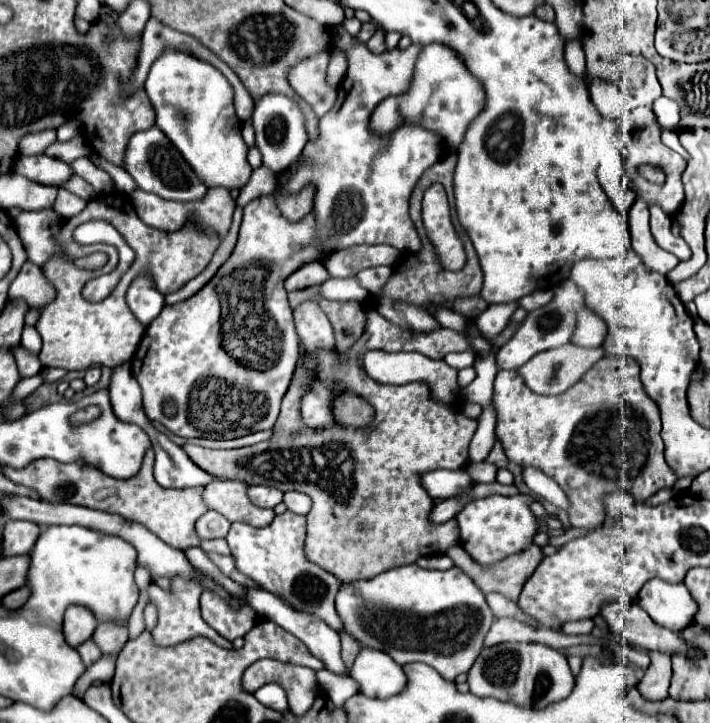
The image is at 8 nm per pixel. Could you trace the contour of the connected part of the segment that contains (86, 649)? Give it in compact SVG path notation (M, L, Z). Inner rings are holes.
M89 639L89 641L85 641L83 645L79 645L79 647L77 647L77 651L79 651L79 655L81 655L81 661L83 661L87 667L101 659L101 651L95 647L95 643L93 643L91 639Z

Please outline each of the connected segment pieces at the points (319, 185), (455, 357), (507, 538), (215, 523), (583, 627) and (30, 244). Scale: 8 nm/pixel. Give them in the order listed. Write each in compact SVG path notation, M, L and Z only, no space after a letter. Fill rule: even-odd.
M333 25L331 31L335 31L333 47L345 53L349 69L339 85L337 103L319 119L319 137L309 141L303 149L303 165L291 177L289 185L285 185L285 189L257 197L243 209L243 223L231 257L193 297L175 305L165 305L159 317L153 319L145 329L145 335L131 357L131 373L141 385L147 417L151 421L159 421L179 437L237 439L249 433L273 429L281 399L291 385L301 355L293 313L287 297L283 297L285 277L309 261L323 261L329 253L353 245L387 243L399 251L417 251L421 247L421 239L417 237L415 225L409 217L409 197L425 169L439 161L443 153L443 139L413 125L403 125L385 137L369 133L369 117L379 101L383 97L407 91L413 75L413 63L421 51L421 45L373 55L365 43L349 35L343 25ZM307 185L315 187L313 209L301 221L289 223L289 219L285 219L277 207L277 197L281 193L295 195ZM165 399L173 399L177 403L177 415L173 419L165 417L161 411Z
M461 351L461 353L449 353L445 357L445 361L455 367L455 369L465 369L465 367L471 367L473 361L475 361L475 353L473 351Z
M491 495L485 499L477 499L465 505L465 509L457 515L459 531L461 531L461 547L481 565L493 565L493 561L501 561L501 557L511 557L511 553L519 553L533 545L533 537L539 531L539 521L529 511L529 503L533 499L529 495Z
M207 511L205 515L201 515L195 523L195 529L197 529L197 535L201 539L217 539L217 537L225 537L227 531L229 531L231 523L219 515L217 511Z
M583 619L583 621L569 621L561 627L561 633L565 635L589 635L593 629L593 621L591 619Z
M51 209L22 210L17 219L13 219L13 223L23 241L29 261L33 261L35 265L43 265L53 255L53 251L59 249L53 241L53 235L59 231L61 221L57 221Z

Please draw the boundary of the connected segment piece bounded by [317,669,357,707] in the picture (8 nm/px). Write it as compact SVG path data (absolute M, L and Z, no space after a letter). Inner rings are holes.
M321 669L321 671L317 671L317 681L321 681L325 685L327 695L335 707L341 707L349 697L353 697L357 693L357 683L349 675L339 677L339 675L333 675L333 673Z

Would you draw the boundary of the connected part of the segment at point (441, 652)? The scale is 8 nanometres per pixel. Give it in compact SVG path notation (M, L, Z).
M405 565L385 571L369 581L343 583L337 593L337 613L343 619L345 631L361 641L365 647L379 649L391 655L399 665L413 661L431 665L441 677L453 681L459 673L467 673L483 649L483 639L493 623L493 613L485 601L479 587L459 569L451 567L447 571L429 571L417 565Z

